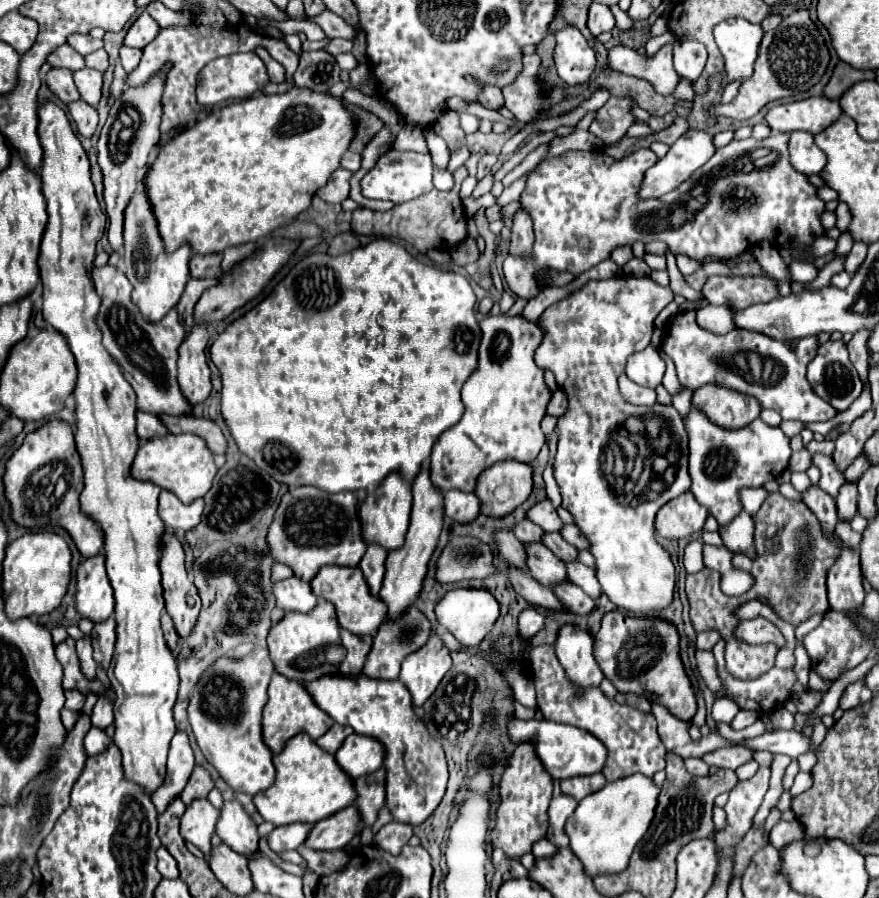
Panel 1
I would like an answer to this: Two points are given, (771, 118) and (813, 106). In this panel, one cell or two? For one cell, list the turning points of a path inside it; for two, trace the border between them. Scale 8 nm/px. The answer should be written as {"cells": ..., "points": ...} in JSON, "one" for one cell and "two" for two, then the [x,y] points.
{"cells":"one","points":[[806,124],[815,107]]}

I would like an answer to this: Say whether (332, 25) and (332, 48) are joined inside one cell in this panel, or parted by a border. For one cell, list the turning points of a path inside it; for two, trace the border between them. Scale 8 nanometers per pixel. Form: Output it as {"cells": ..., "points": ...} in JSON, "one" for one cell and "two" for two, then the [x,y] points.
{"cells":"two","points":[[329,39],[342,38],[353,40]]}

